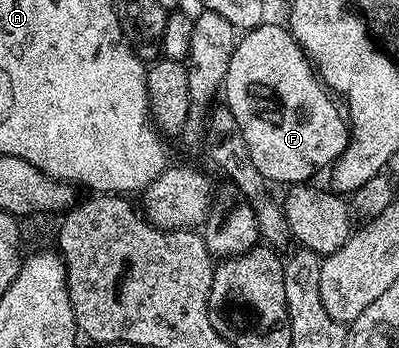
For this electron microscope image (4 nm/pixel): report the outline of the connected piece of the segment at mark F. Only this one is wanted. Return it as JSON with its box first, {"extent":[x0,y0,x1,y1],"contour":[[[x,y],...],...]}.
{"extent":[225,22,350,185],"contour":[[[263,22],[237,37],[232,62],[228,62],[225,96],[225,107],[232,110],[248,142],[256,170],[275,185],[313,181],[321,168],[341,161],[350,147],[350,126],[343,109],[334,105],[335,97],[324,87],[289,27]]]}

